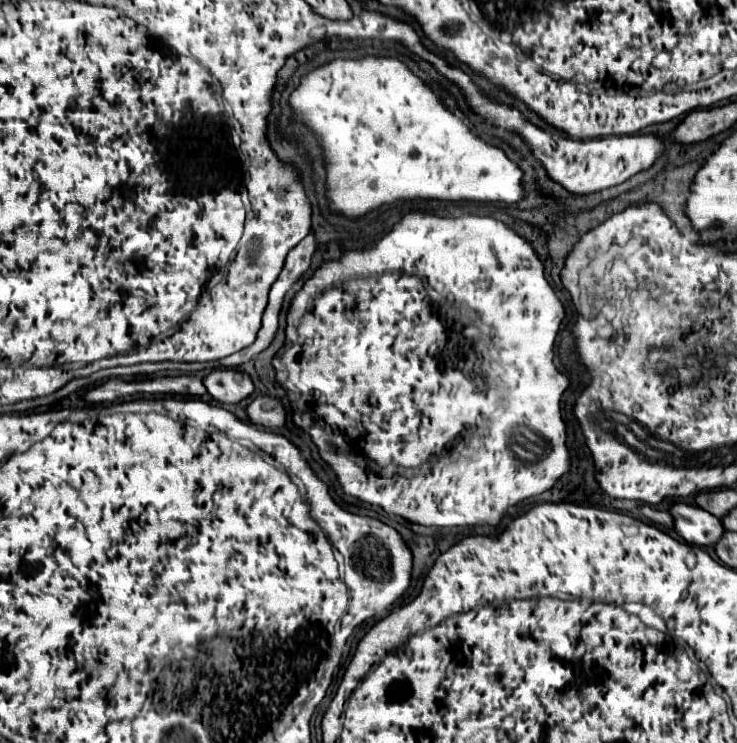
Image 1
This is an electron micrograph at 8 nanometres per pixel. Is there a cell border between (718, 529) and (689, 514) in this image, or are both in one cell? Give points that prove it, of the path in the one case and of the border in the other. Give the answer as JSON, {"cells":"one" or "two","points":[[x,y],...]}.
{"cells":"one","points":[[708,522]]}

